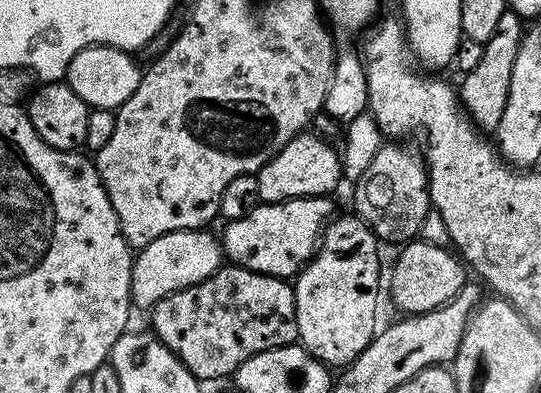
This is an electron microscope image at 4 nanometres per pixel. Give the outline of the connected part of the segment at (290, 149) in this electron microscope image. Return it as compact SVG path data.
M304 132L298 134L269 164L265 164L258 172L259 179L259 201L260 202L284 202L290 198L321 198L330 195L330 190L335 190L343 178L343 163L338 149L330 146L332 144L326 137L322 137L315 132Z

